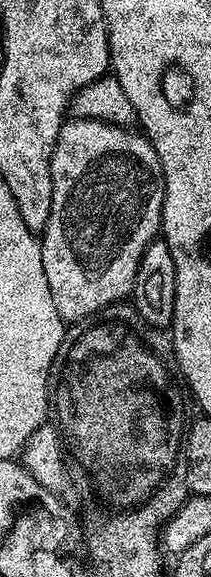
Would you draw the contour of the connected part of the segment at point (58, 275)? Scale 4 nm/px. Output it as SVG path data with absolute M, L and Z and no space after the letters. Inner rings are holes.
M74 118L62 127L56 140L56 148L52 152L52 212L48 216L46 229L41 231L42 259L44 260L44 276L48 276L48 288L52 288L52 300L56 300L56 310L60 312L63 322L73 324L84 318L91 318L105 306L113 306L131 297L136 272L144 252L150 242L159 237L162 229L162 209L166 185L162 175L162 165L154 151L150 139L141 133L125 126L112 126L108 122L98 122L95 118Z

